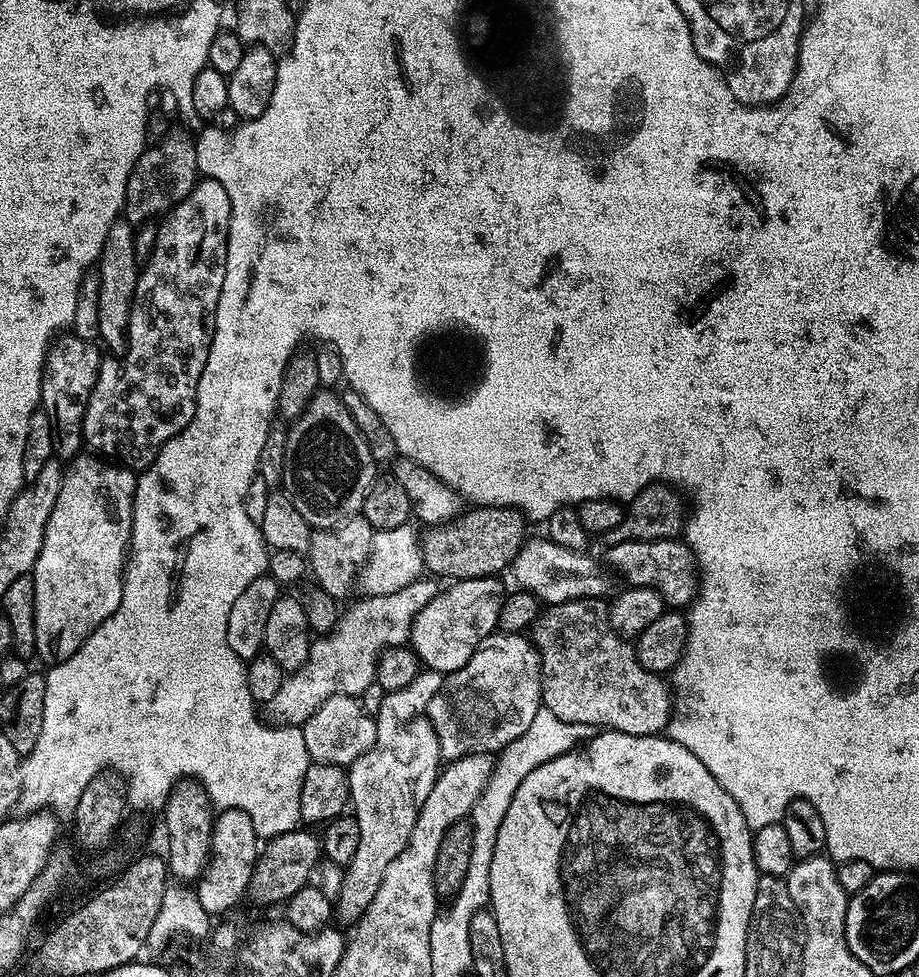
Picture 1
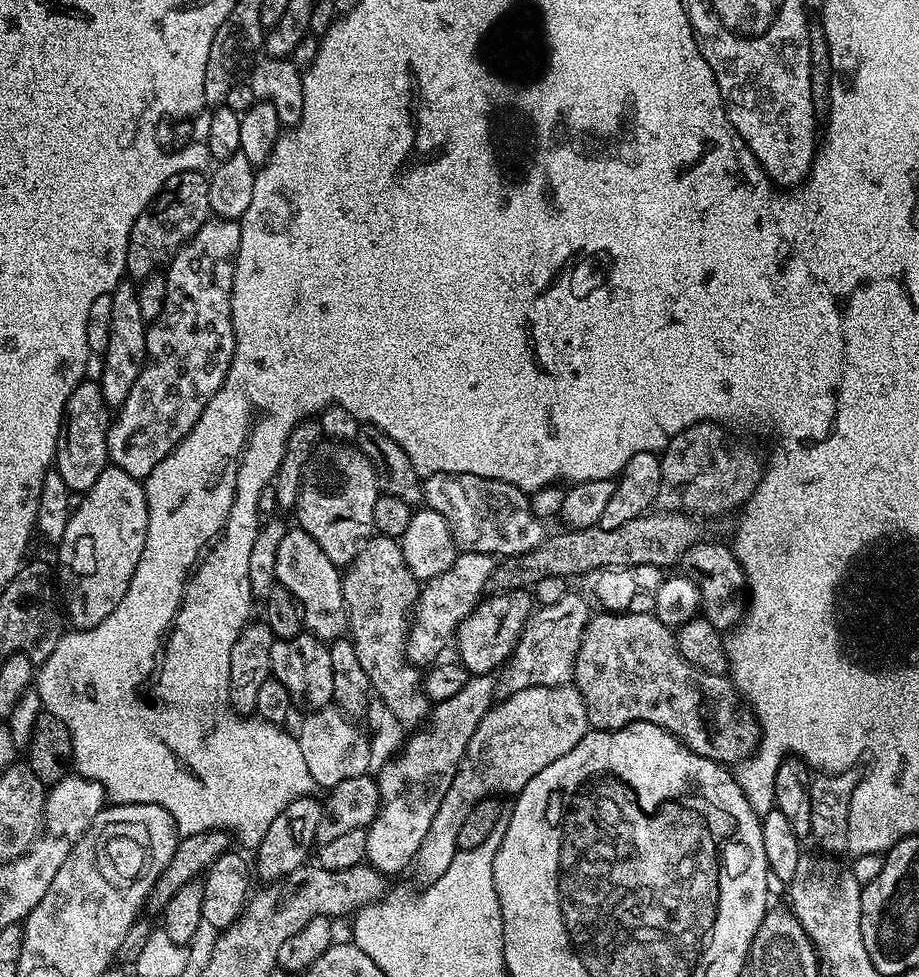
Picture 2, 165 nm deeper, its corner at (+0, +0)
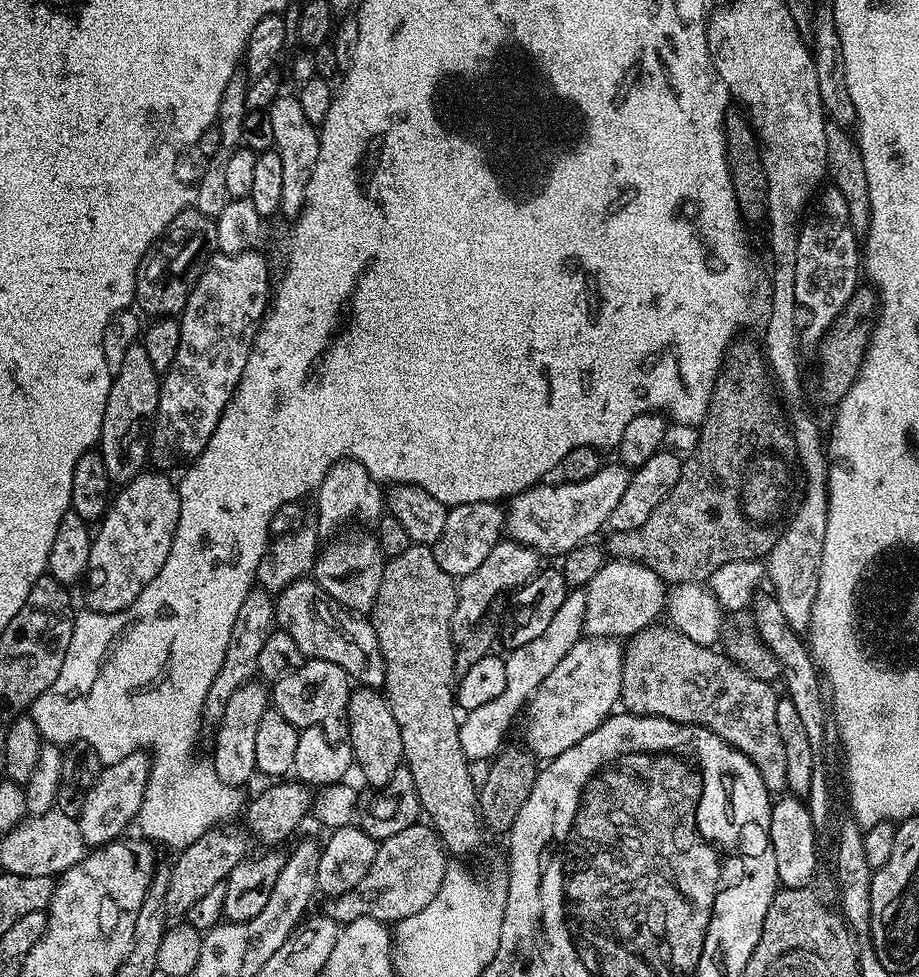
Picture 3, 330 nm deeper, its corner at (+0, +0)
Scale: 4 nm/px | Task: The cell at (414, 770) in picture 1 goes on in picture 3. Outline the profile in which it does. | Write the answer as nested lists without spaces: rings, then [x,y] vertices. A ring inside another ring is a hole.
[[[572,590],[558,606],[558,614],[554,614],[554,619],[546,630],[534,642],[526,642],[526,646],[518,646],[511,649],[504,656],[504,665],[508,675],[508,685],[494,702],[486,702],[486,706],[478,706],[478,710],[467,713],[460,720],[460,745],[464,751],[464,756],[469,762],[484,760],[488,762],[495,757],[496,753],[505,747],[504,735],[508,732],[508,727],[512,723],[517,723],[518,717],[525,711],[526,705],[532,699],[532,695],[542,686],[542,682],[550,676],[554,666],[570,654],[570,650],[585,635],[586,621],[586,591]]]

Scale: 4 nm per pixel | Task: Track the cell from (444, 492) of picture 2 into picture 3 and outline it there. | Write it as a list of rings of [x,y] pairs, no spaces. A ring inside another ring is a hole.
[[[613,462],[613,464],[605,463],[593,477],[587,478],[586,481],[559,482],[560,484],[556,485],[548,484],[549,482],[537,482],[532,487],[525,488],[523,492],[517,492],[507,501],[504,517],[507,535],[545,557],[563,557],[564,553],[574,550],[579,544],[591,541],[595,537],[592,535],[600,527],[603,529],[607,525],[611,510],[621,501],[622,494],[625,493],[631,478],[632,472],[629,469],[619,462]]]

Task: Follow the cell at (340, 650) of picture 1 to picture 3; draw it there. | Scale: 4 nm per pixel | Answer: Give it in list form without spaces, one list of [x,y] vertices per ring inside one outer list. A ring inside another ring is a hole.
[[[502,538],[490,550],[490,556],[474,574],[466,574],[459,577],[456,590],[456,609],[452,619],[452,631],[456,634],[468,634],[473,631],[472,628],[488,612],[488,607],[499,598],[503,592],[507,594],[515,593],[517,588],[523,588],[533,576],[541,571],[542,563],[541,553],[528,548],[524,544],[519,544],[517,540],[511,538]]]

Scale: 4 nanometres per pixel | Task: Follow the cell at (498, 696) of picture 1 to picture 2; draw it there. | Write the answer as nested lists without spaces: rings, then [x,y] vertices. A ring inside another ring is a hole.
[[[570,590],[559,602],[554,602],[554,606],[540,606],[533,611],[503,669],[502,688],[505,688],[505,693],[511,694],[534,686],[566,684],[573,679],[576,651],[590,619],[588,607],[589,601],[579,591]]]

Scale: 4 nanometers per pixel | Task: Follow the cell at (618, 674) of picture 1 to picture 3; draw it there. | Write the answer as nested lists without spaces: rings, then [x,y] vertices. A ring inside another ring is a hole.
[[[656,626],[641,627],[624,649],[625,709],[633,716],[657,716],[710,729],[754,762],[769,793],[783,793],[788,787],[786,754],[778,734],[775,687],[769,681],[755,680],[715,647],[690,642],[671,626],[652,627]]]

